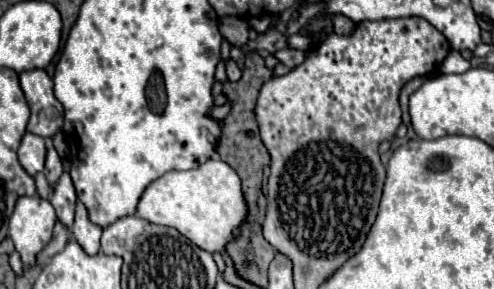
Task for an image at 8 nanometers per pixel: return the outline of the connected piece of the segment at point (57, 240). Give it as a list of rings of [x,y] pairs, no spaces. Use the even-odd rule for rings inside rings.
[[[58,220],[56,222],[56,228],[54,228],[54,236],[52,236],[52,242],[44,248],[44,256],[40,254],[38,256],[38,266],[44,266],[44,262],[48,262],[54,254],[58,254],[60,250],[64,250],[64,246],[70,242],[70,230]]]

